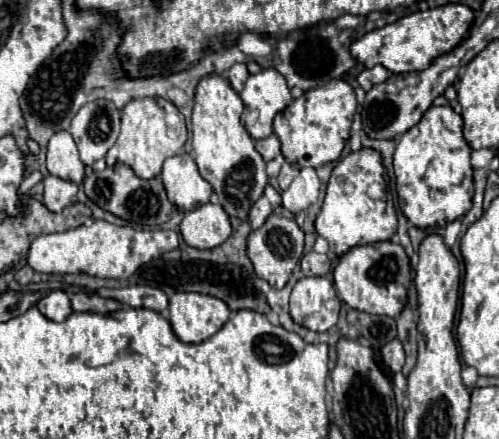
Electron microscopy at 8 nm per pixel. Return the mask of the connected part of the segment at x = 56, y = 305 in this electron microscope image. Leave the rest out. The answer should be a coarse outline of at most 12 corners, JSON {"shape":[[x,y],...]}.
{"shape":[[63,290],[47,292],[35,306],[53,322],[73,312]]}

